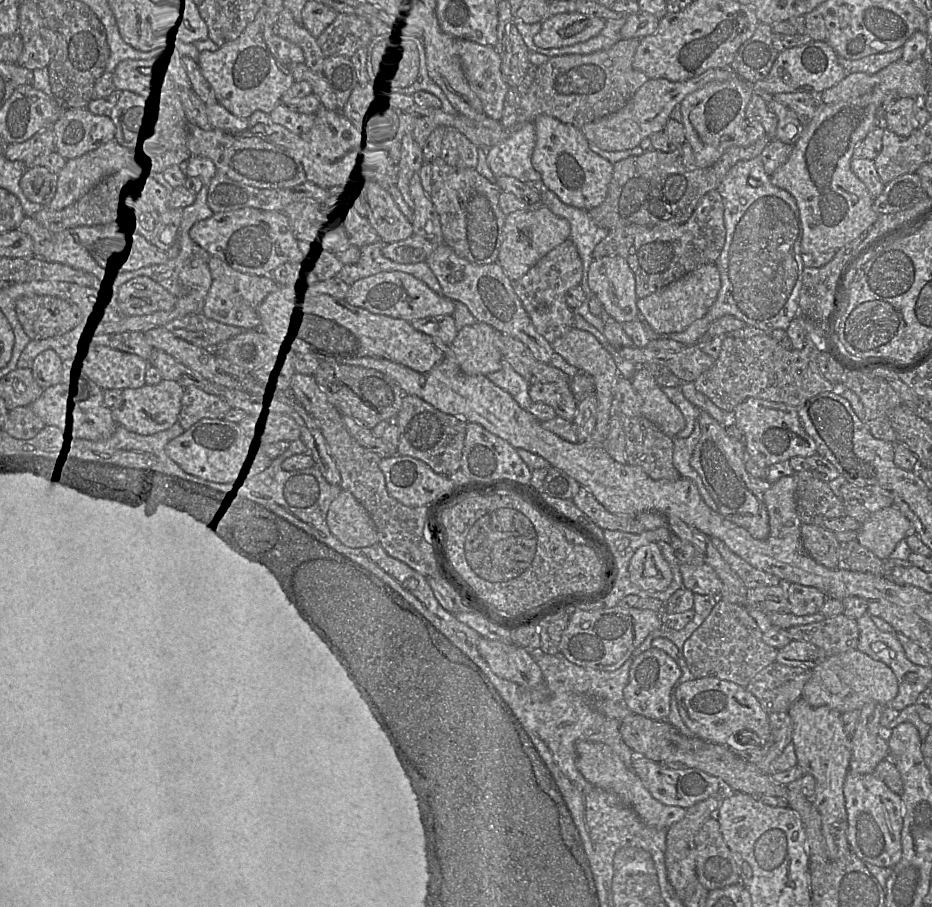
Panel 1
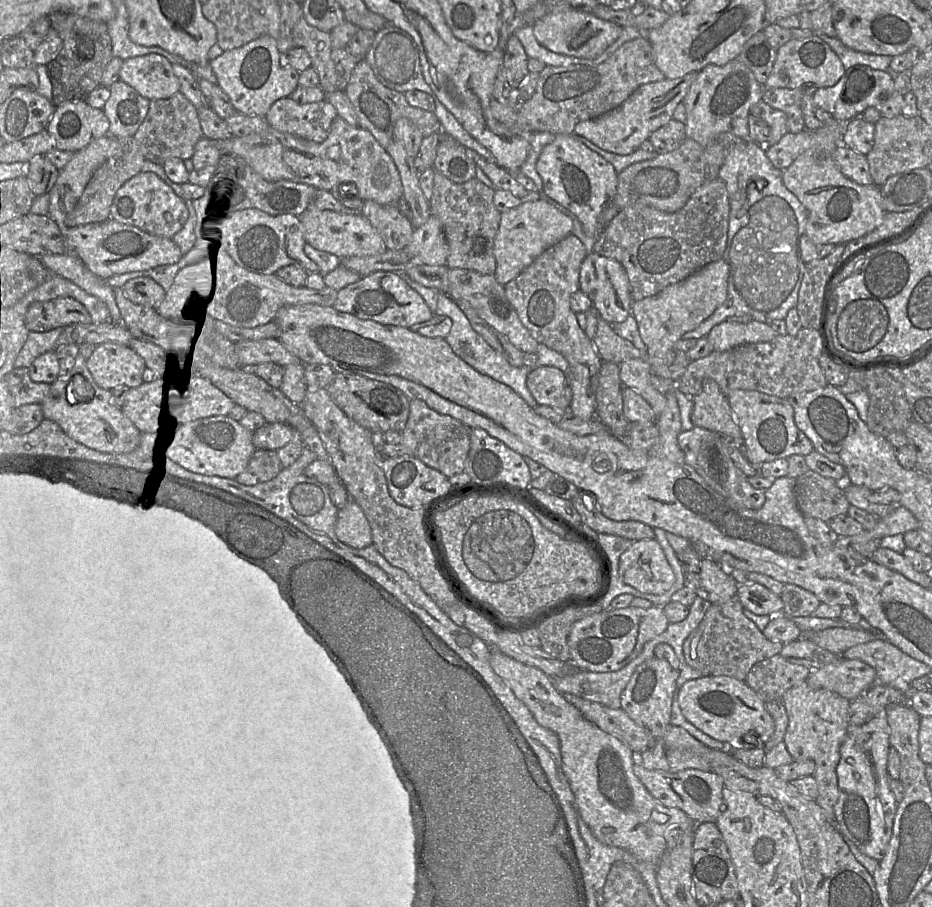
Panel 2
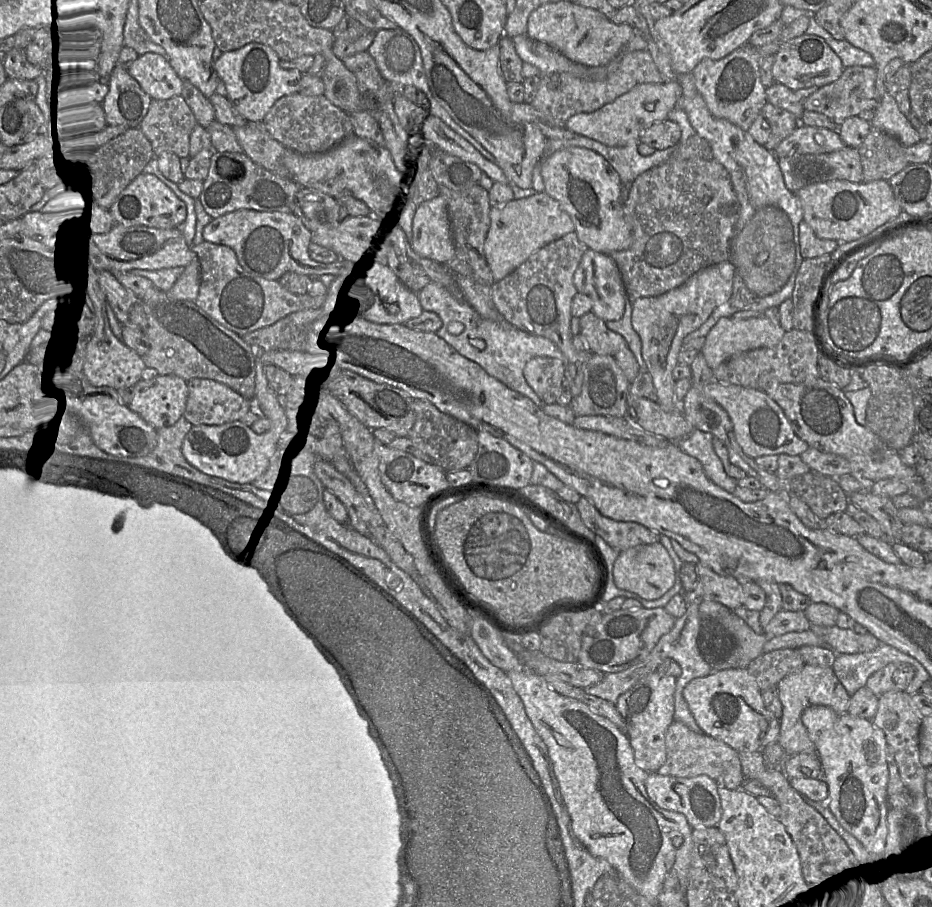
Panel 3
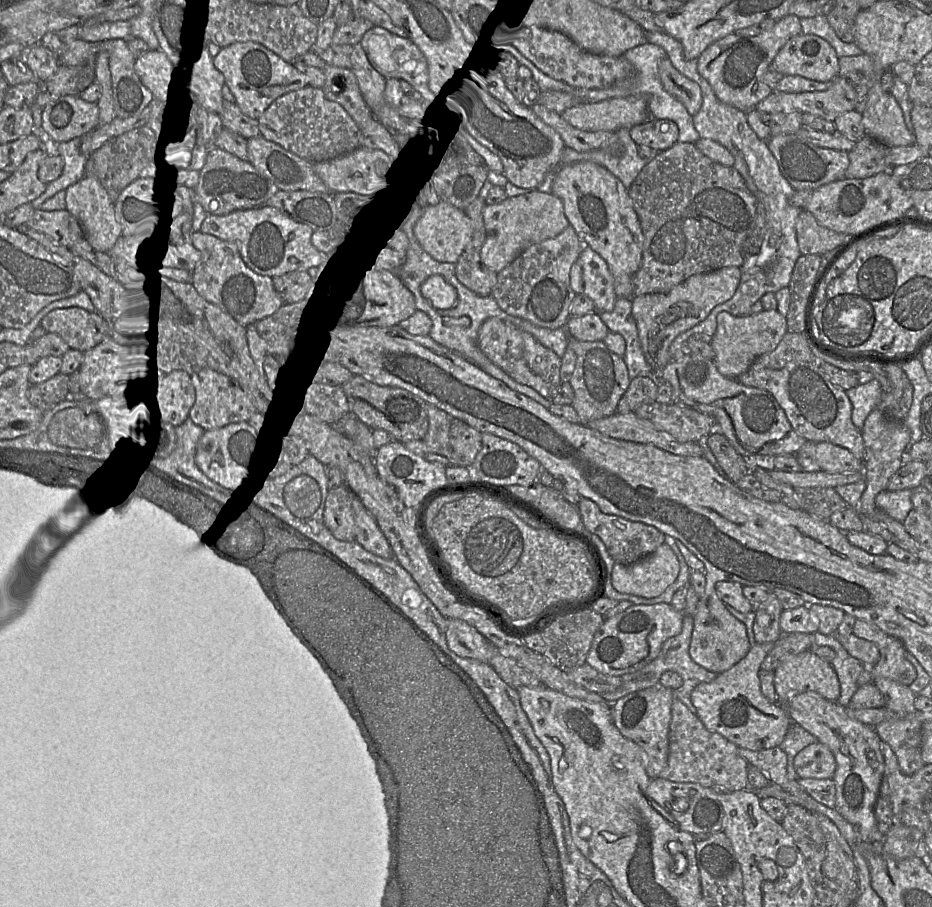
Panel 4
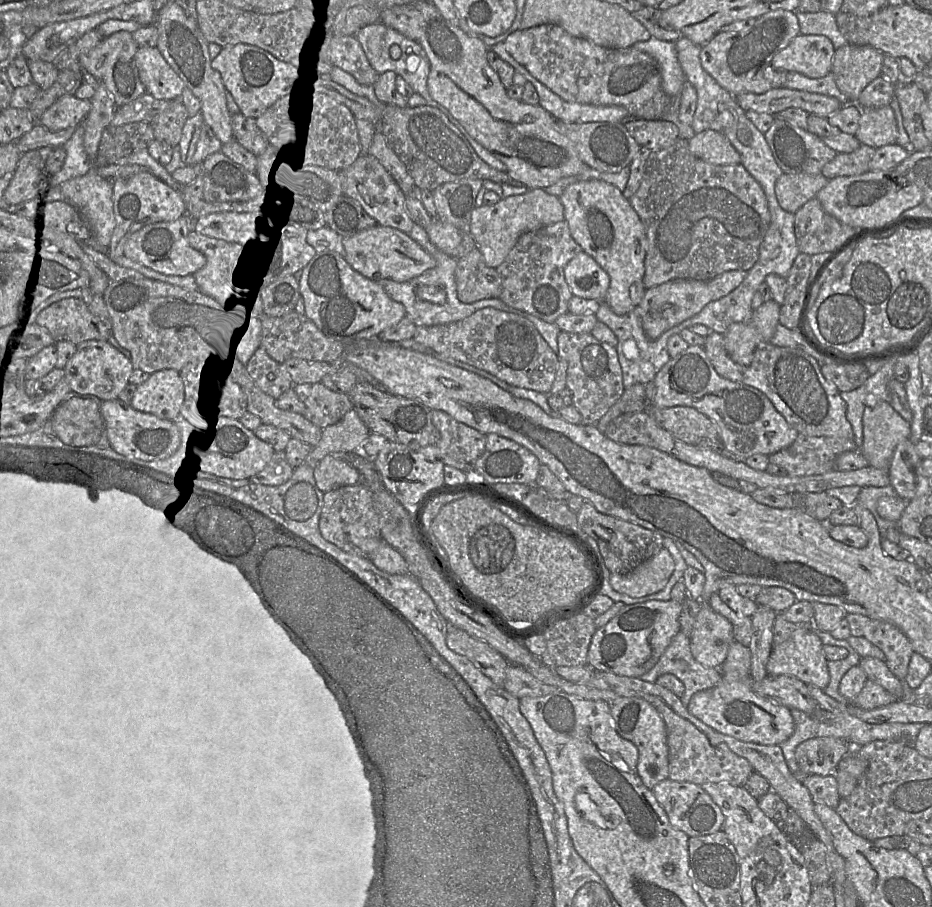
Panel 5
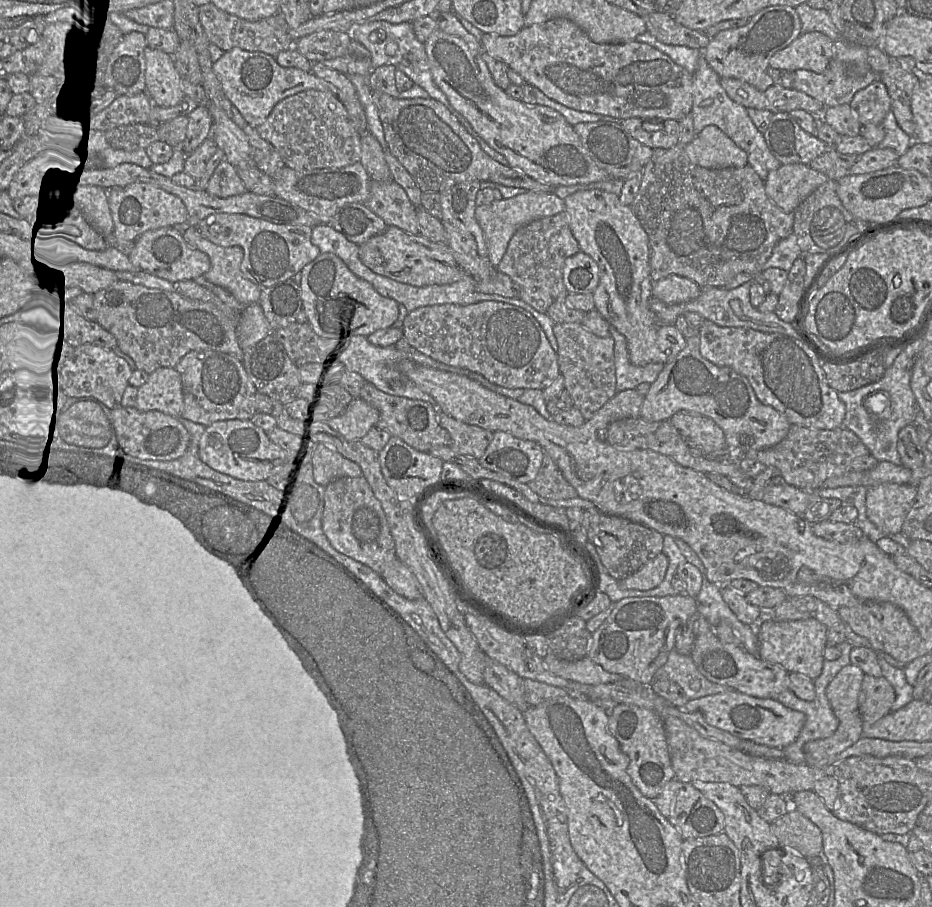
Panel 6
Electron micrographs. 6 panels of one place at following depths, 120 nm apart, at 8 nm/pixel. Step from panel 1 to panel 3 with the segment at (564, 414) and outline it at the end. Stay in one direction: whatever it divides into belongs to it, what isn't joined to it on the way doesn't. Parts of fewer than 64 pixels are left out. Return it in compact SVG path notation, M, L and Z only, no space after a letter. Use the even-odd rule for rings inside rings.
M547 356L534 357L526 363L523 375L545 404L555 404L565 378L565 361Z

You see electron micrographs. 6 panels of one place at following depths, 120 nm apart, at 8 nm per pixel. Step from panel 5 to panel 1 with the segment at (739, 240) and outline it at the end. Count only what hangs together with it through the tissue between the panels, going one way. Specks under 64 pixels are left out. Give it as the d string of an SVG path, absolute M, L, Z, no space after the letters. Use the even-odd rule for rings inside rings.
M712 190L701 198L687 222L667 227L631 224L610 230L595 246L592 257L622 257L635 276L636 296L642 299L703 265L716 263L725 241L723 199L718 190Z

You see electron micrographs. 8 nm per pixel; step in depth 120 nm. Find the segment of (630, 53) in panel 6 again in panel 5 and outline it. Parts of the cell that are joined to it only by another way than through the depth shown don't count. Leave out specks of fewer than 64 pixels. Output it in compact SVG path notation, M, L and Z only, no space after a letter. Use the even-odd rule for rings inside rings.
M553 24L518 30L503 43L508 53L533 77L567 102L619 106L625 108L632 118L644 120L661 119L671 104L662 89L661 68L657 60L632 46L623 49L604 48L585 38L572 36L562 27Z

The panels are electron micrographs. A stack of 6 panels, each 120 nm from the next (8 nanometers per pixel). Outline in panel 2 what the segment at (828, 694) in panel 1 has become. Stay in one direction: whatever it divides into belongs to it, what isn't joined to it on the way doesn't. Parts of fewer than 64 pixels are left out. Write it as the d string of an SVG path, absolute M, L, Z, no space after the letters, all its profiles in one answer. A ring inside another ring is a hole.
M837 657L836 660L820 669L811 671L807 684L812 689L827 689L852 701L863 695L874 685L876 671L868 664L857 660L848 660Z

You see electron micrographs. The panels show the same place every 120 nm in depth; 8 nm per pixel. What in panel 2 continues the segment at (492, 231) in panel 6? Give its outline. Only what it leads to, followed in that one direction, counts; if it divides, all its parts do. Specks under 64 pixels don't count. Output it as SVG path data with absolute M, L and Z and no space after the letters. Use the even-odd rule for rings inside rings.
M542 199L522 203L516 208L502 212L493 247L497 282L505 286L518 277L545 250L571 235L572 231L572 219L557 207Z

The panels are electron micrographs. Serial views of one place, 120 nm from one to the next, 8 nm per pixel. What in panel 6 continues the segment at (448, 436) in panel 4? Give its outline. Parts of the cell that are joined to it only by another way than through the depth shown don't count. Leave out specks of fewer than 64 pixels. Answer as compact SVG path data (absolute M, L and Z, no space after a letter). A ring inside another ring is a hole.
M439 411L438 422L451 437L450 447L464 456L481 458L493 438L494 432L466 424Z

